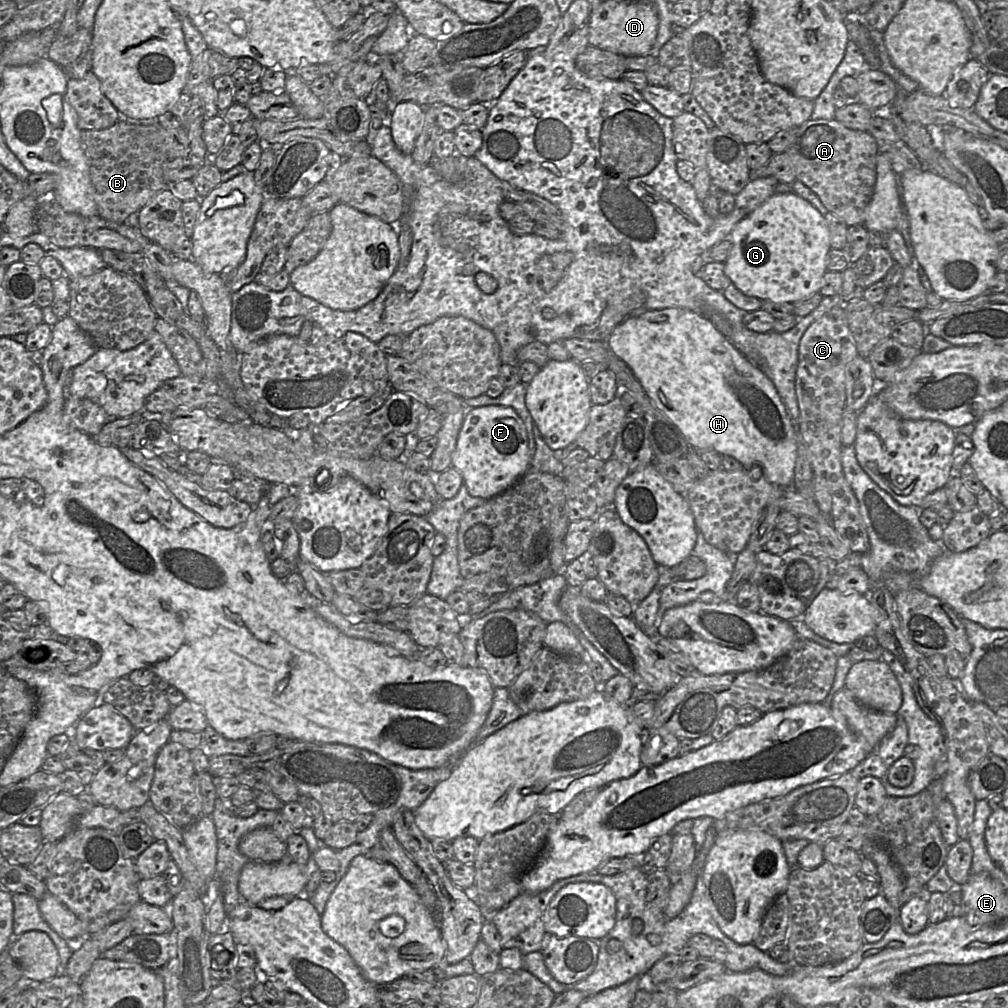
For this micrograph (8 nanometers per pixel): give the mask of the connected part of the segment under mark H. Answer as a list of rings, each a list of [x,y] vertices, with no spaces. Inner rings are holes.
[[[676,307],[645,311],[638,316],[627,317],[617,325],[607,339],[607,346],[631,369],[656,407],[680,429],[689,447],[696,450],[712,449],[721,455],[732,456],[745,468],[760,466],[769,483],[779,487],[793,487],[797,459],[797,434],[787,409],[770,378],[737,350],[709,319],[691,310]]]

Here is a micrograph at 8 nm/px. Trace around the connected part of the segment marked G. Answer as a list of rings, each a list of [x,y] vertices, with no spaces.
[[[796,193],[773,194],[750,215],[740,220],[730,233],[730,238],[725,240],[730,240],[732,242],[732,249],[727,260],[724,262],[725,274],[730,278],[733,285],[735,285],[743,294],[750,297],[756,297],[762,301],[794,304],[798,301],[806,299],[815,293],[820,293],[824,275],[828,271],[826,267],[826,257],[828,252],[832,249],[830,245],[830,231],[825,217],[809,201],[797,195]]]

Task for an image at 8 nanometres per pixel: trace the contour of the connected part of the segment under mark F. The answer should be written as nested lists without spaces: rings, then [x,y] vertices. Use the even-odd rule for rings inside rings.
[[[491,405],[468,409],[451,465],[460,472],[471,496],[491,499],[505,492],[530,469],[524,422],[511,407]]]

